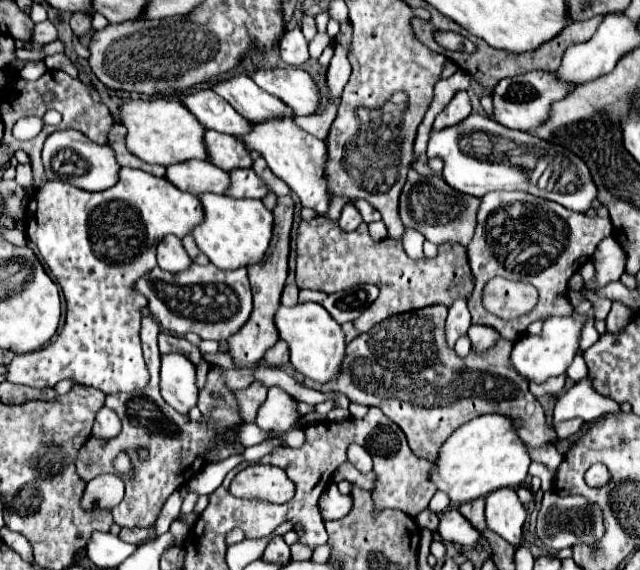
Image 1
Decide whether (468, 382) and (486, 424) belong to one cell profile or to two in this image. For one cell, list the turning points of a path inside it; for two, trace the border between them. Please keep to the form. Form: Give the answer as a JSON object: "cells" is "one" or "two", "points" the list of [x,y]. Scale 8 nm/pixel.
{"cells":"two","points":[[439,452],[443,443],[453,434],[455,429],[458,429],[471,419],[486,414],[499,414],[509,417],[514,422],[517,435],[525,444]]}

